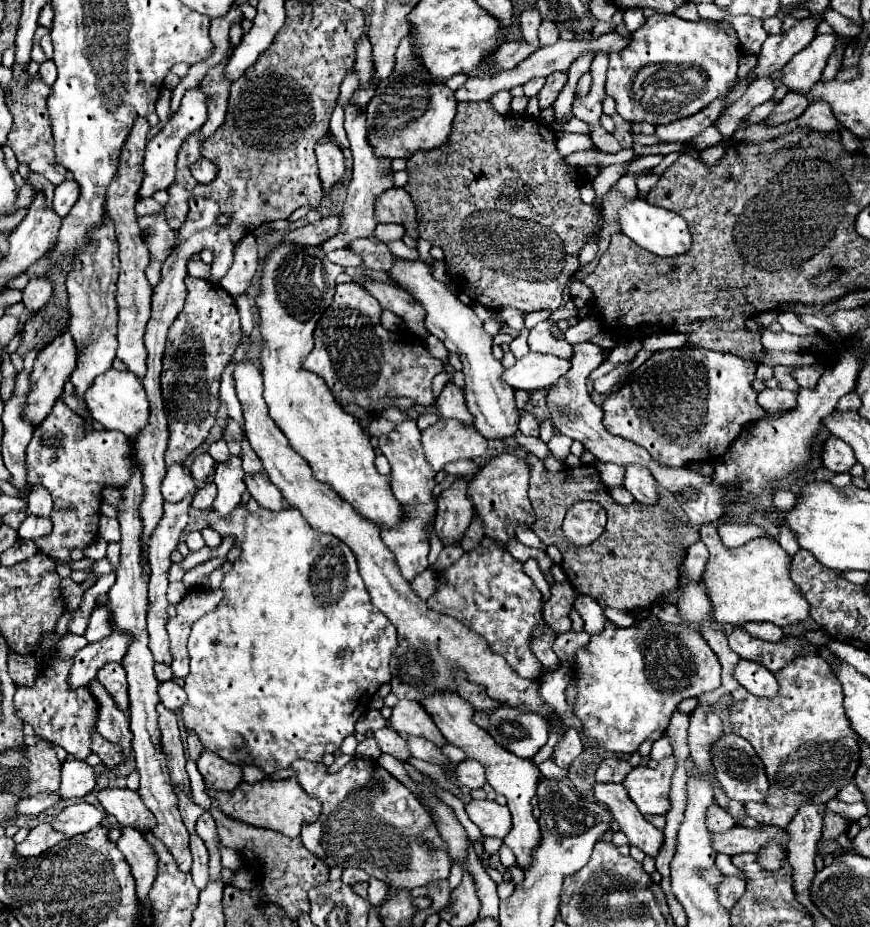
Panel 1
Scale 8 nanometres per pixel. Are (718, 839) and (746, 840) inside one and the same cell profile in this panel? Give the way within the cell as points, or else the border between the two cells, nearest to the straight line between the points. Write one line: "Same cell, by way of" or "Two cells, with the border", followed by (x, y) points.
Same cell, by way of (732, 838)

